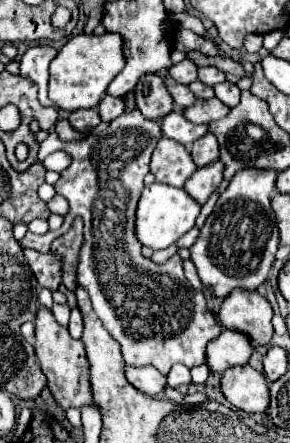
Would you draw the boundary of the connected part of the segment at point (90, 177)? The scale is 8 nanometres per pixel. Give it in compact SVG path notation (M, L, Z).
M126 109L118 119L110 121L110 125L104 131L92 133L88 139L74 143L60 141L56 131L52 129L48 139L42 141L40 147L54 147L58 151L66 151L72 157L70 167L66 167L60 173L60 179L54 183L56 193L68 199L70 211L64 217L64 225L60 229L48 231L46 235L34 235L28 231L20 245L36 249L40 253L50 253L52 241L66 233L76 217L82 217L84 243L78 253L78 283L88 291L92 307L96 315L102 319L108 333L120 343L126 365L154 365L162 375L168 375L174 363L182 363L186 367L202 365L206 361L206 345L220 335L222 327L210 313L206 297L194 291L190 281L186 281L180 255L176 253L176 259L168 259L166 263L158 265L142 255L142 243L136 237L136 207L140 193L144 189L144 177L150 171L152 151L160 137L160 123L146 119L138 109Z

